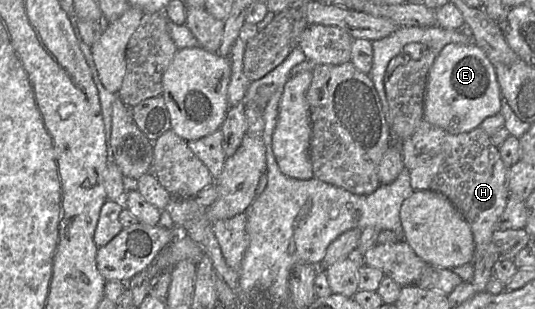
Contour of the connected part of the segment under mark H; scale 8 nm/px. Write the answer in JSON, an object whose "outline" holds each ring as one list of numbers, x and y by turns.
{"outline":[[423,119,412,136,400,142,400,151,404,168,409,171,410,184,414,191,431,190,442,193,469,224,475,242,475,253,472,261,474,276,471,283,476,293,486,291,486,285,493,275,495,264,488,254,488,245,509,198,506,181,508,167,503,163,498,147,492,144,491,138,480,127,466,133,450,134]]}

